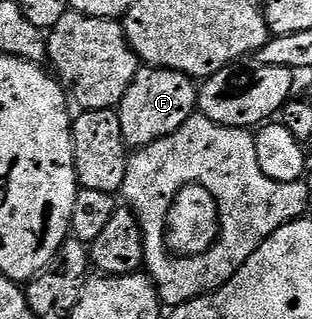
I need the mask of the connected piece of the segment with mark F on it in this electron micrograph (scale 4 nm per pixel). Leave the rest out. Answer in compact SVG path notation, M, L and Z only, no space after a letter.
M149 65L135 73L133 84L129 84L117 107L123 139L131 148L148 146L177 132L177 128L181 128L196 110L197 86L188 74Z

